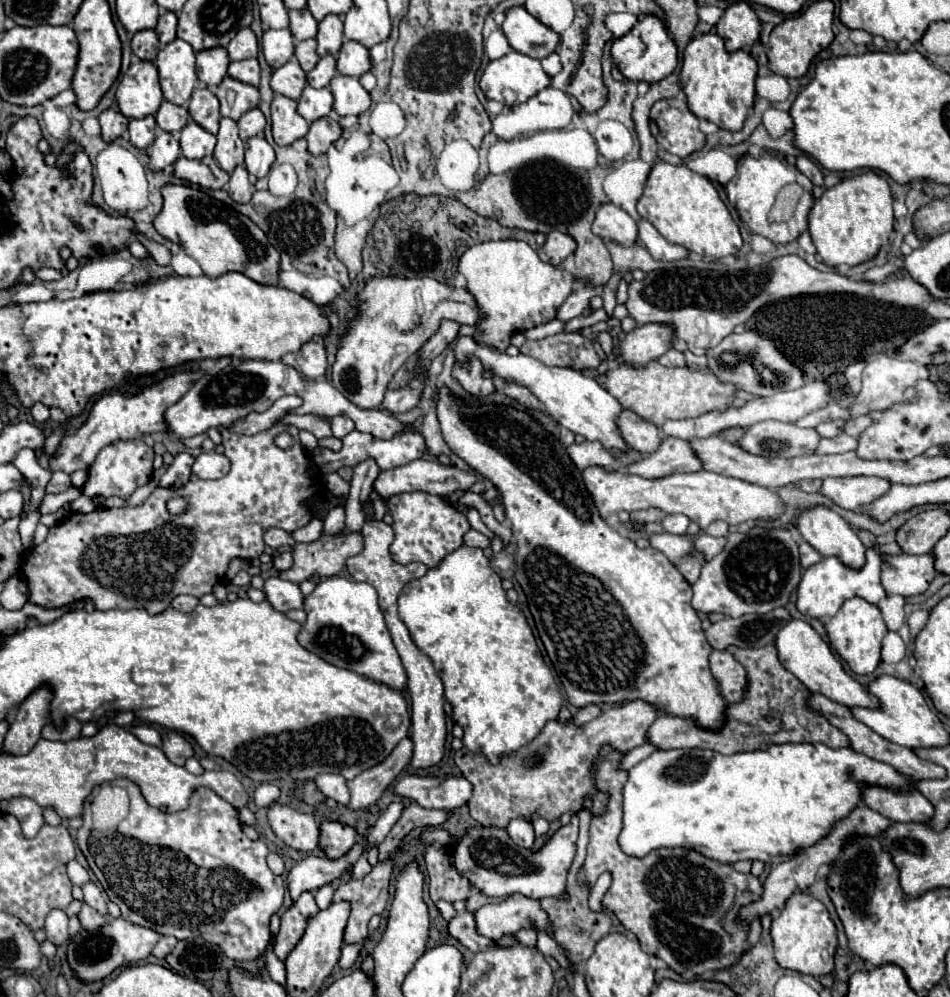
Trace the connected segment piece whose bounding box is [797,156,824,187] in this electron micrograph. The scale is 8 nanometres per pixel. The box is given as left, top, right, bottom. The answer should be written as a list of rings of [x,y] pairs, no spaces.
[[[797,156],[797,168],[799,168],[799,172],[803,172],[803,174],[813,182],[813,185],[824,186],[823,173],[807,156]]]

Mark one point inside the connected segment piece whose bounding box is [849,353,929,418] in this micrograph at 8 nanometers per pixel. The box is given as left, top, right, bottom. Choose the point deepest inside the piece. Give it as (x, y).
(884, 379)

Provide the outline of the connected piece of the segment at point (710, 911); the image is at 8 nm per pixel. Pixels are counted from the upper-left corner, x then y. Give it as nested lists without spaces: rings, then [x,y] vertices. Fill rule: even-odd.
[[[603,748],[595,766],[597,788],[609,792],[611,800],[607,812],[591,820],[585,860],[585,876],[589,876],[589,884],[595,884],[603,872],[613,874],[613,884],[603,898],[603,906],[637,936],[647,954],[661,958],[677,974],[693,978],[707,970],[731,968],[745,954],[749,934],[749,926],[743,926],[737,920],[737,912],[743,902],[751,904],[761,896],[763,888],[759,878],[741,874],[731,864],[709,860],[685,848],[665,848],[663,856],[659,850],[649,852],[645,858],[627,856],[617,844],[623,818],[621,788],[625,784],[625,772],[619,770],[621,758],[619,752]],[[741,890],[745,890],[745,900],[739,900]]]

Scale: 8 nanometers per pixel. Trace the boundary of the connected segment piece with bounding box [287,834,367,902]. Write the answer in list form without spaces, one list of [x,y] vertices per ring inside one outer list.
[[[363,834],[359,838],[359,842],[339,860],[327,860],[327,858],[317,858],[317,856],[307,856],[303,858],[287,876],[289,880],[289,894],[293,898],[293,902],[297,900],[297,896],[305,890],[317,890],[323,884],[329,884],[333,880],[337,880],[347,868],[351,868],[359,856],[363,854],[363,848],[367,844],[367,834]]]

